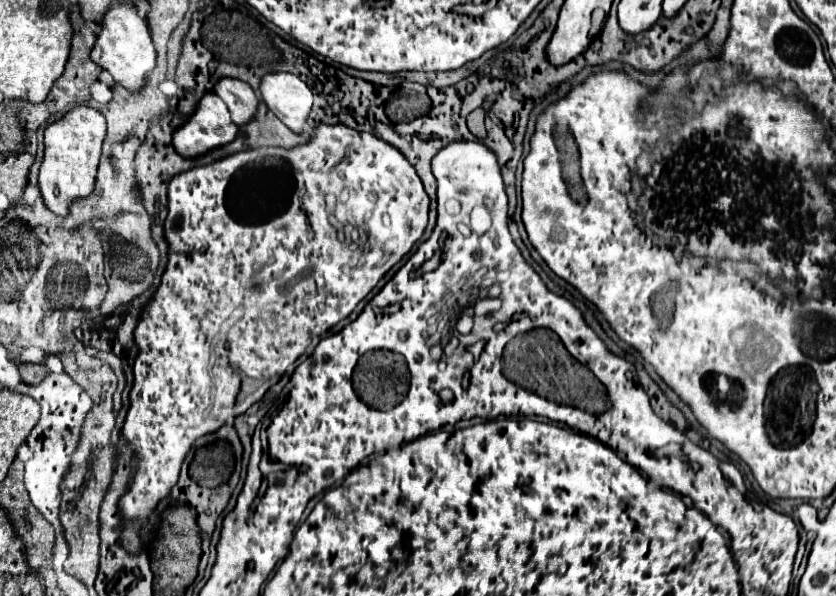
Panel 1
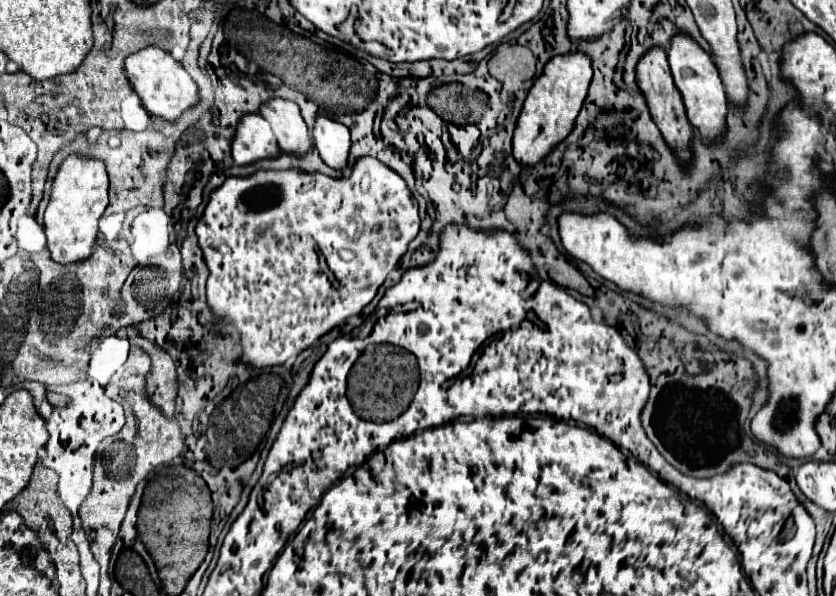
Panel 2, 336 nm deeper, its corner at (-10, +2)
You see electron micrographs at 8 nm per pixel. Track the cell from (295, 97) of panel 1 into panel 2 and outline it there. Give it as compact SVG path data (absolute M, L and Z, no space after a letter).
M318 116L312 134L322 162L334 170L344 170L348 162L348 152L350 152L348 128L340 122L328 120L326 116Z

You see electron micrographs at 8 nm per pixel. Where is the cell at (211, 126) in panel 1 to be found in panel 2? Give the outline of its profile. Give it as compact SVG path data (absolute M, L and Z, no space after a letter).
M246 114L232 142L232 158L238 166L264 158L278 158L280 146L270 124L260 114Z

